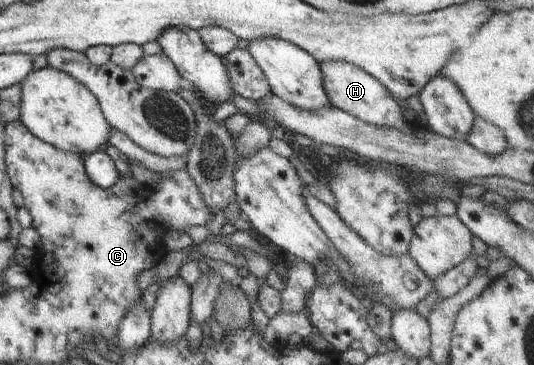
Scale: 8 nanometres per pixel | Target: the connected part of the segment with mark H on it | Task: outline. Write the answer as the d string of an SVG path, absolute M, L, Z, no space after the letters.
M326 61L319 63L323 76L324 90L329 104L339 108L364 122L384 128L399 130L401 133L412 132L414 125L404 120L397 100L392 99L389 90L380 84L371 74L350 63Z

